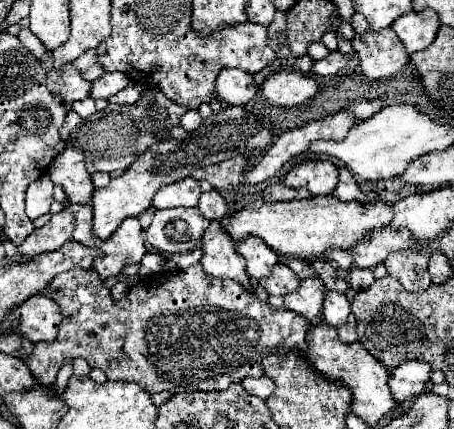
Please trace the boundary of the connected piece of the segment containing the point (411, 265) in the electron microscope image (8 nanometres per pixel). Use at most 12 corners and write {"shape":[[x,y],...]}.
{"shape":[[425,249],[393,251],[383,265],[407,291],[431,285]]}

